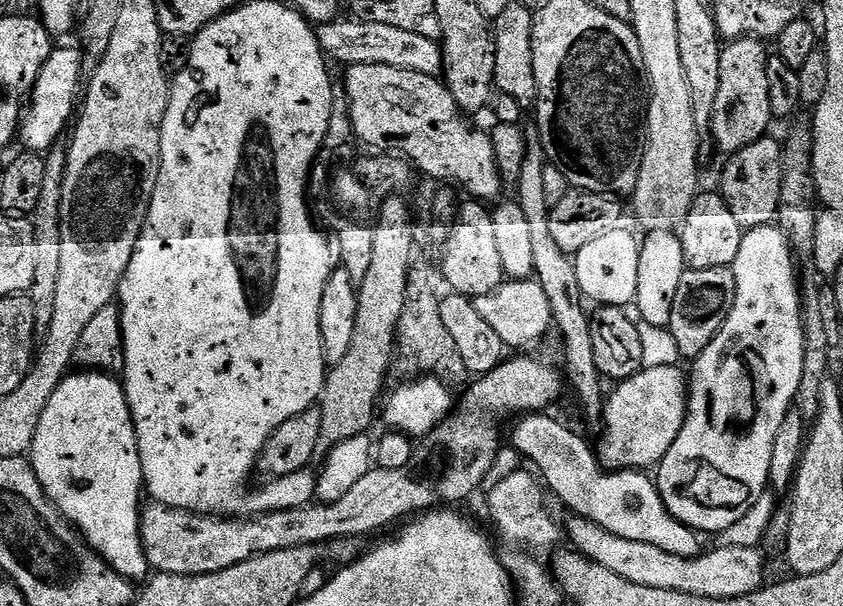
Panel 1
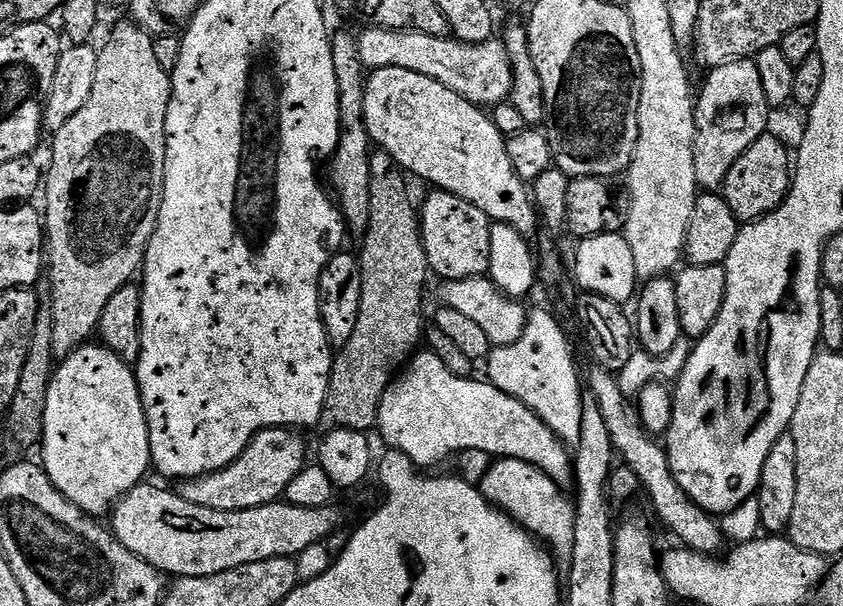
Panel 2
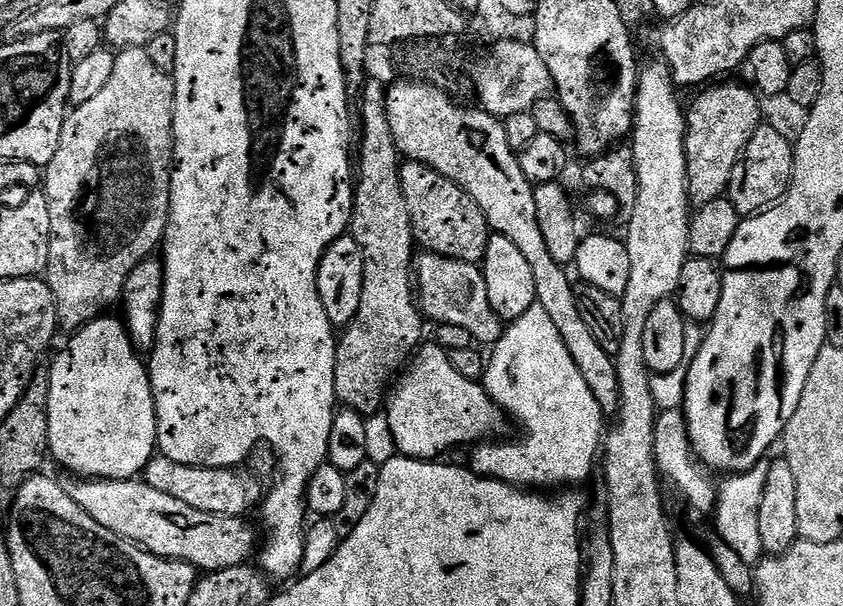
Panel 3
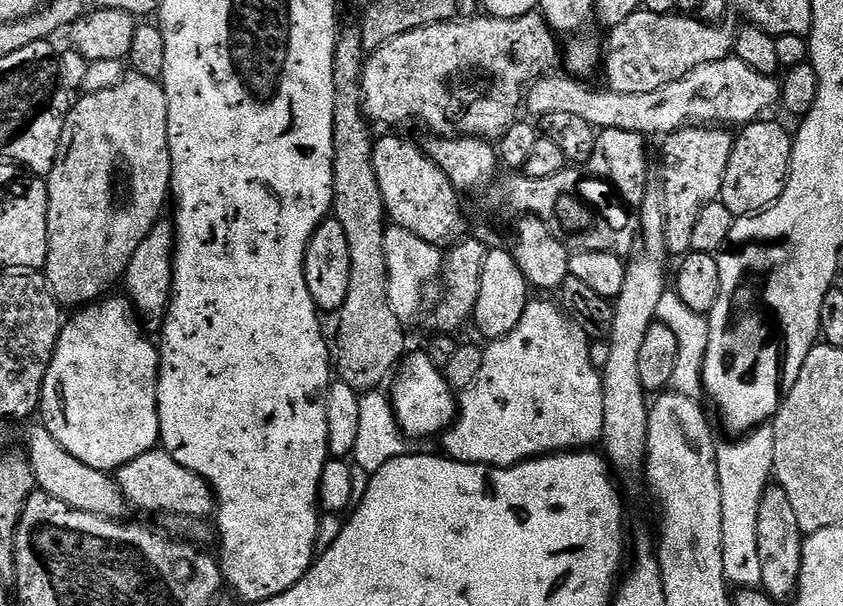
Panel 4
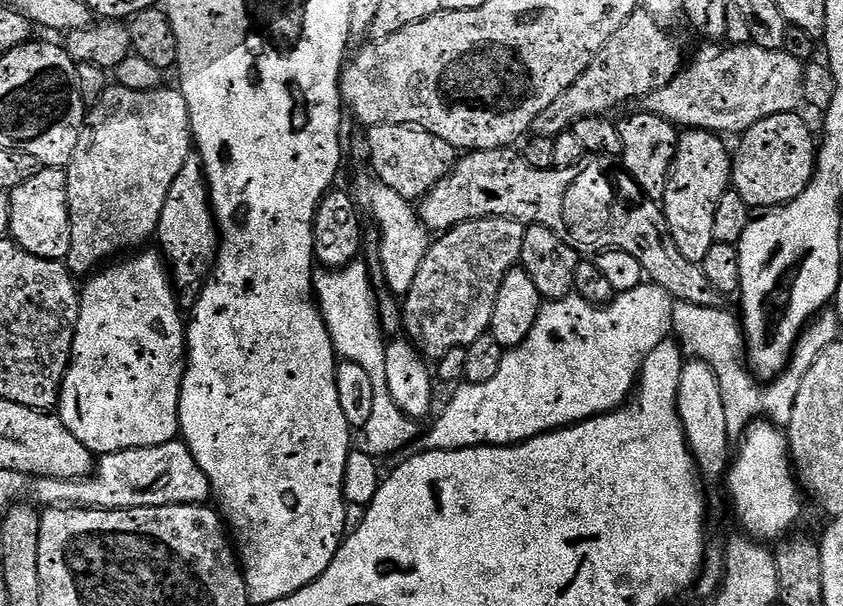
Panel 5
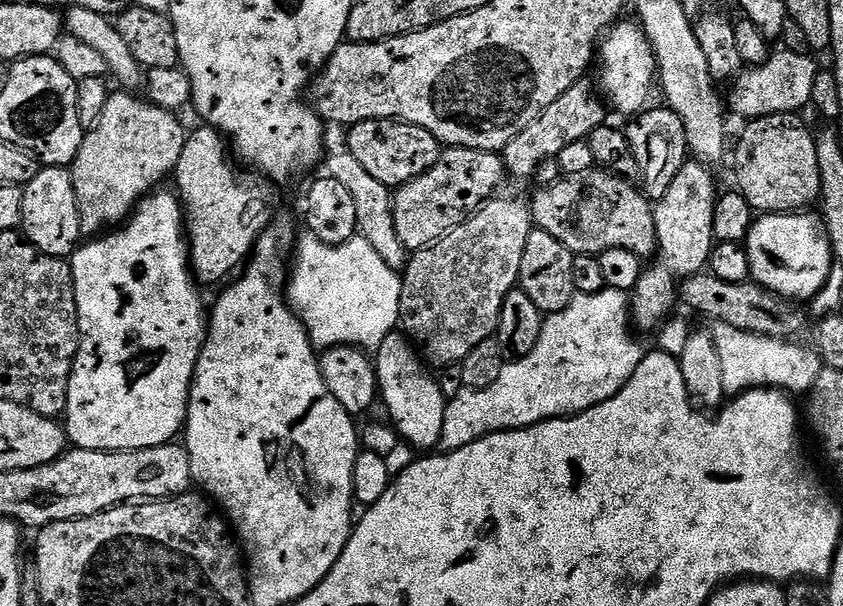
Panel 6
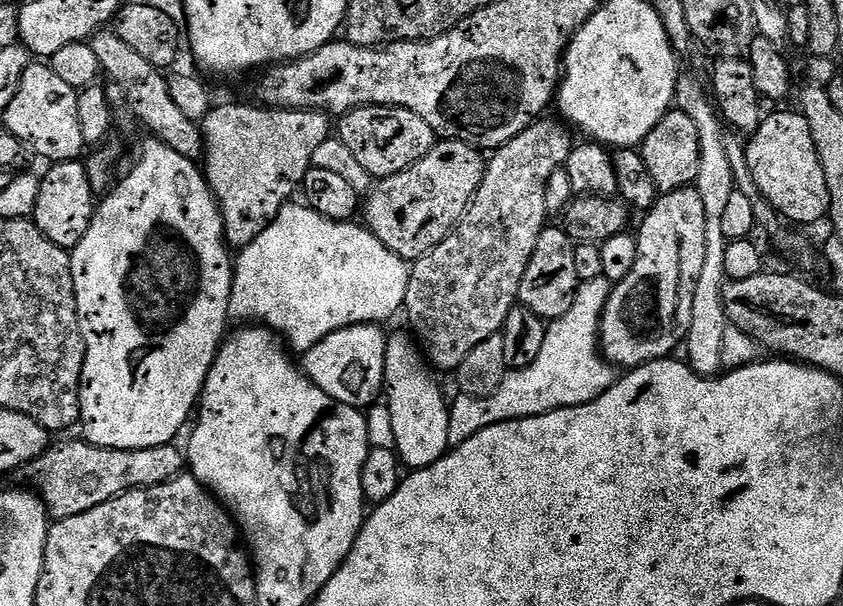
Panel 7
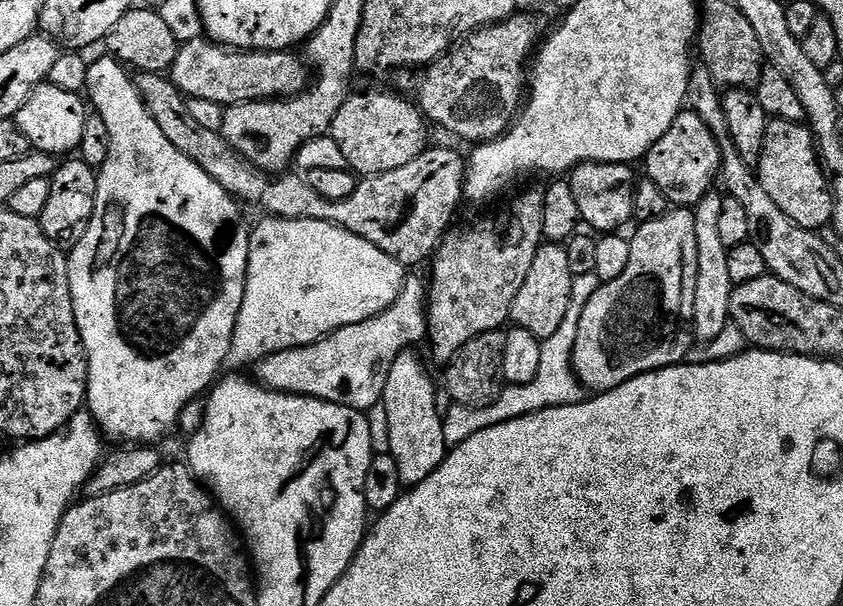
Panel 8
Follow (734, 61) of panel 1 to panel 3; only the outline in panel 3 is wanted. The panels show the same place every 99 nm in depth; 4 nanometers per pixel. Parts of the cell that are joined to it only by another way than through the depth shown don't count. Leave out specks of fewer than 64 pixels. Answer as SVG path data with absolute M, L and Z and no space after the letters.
M728 82L705 87L701 91L705 92L686 112L688 129L684 135L684 149L688 163L688 198L696 206L719 200L727 193L734 166L752 135L762 127L761 97L747 83L724 83Z

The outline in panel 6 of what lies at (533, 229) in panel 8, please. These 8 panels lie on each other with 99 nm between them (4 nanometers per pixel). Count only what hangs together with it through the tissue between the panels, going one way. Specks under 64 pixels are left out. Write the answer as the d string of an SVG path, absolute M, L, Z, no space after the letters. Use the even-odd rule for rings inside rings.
M582 79L570 86L570 90L562 94L562 98L555 100L551 106L546 106L540 117L530 122L530 126L526 126L526 130L522 130L518 138L514 138L502 149L505 169L511 175L513 172L520 180L526 179L527 176L528 179L535 177L536 167L540 163L559 157L560 152L570 146L570 142L587 140L597 126L605 123L604 108L592 97L592 88L588 83L587 79ZM493 198L486 201L477 212L472 213L463 224L458 225L453 232L447 232L441 240L437 240L430 248L416 250L411 253L410 259L407 261L406 267L402 272L404 285L402 286L402 298L400 299L400 324L409 340L418 349L421 357L429 365L437 364L440 368L448 368L459 366L464 363L464 359L470 354L470 350L474 350L474 346L482 346L482 342L493 339L496 336L496 327L500 324L500 315L502 314L502 302L506 302L506 298L517 287L520 271L522 270L522 254L526 254L526 238L530 238L534 221L532 218L531 207L527 203L524 204L520 200L500 200L501 198Z

